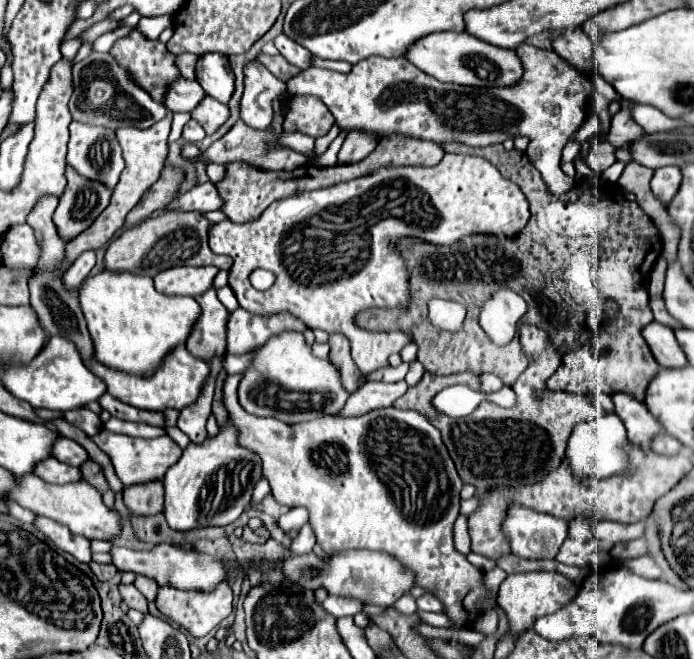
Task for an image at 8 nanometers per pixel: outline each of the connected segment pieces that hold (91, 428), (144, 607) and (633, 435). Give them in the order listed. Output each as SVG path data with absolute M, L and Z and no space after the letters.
M74 409L74 411L68 411L68 413L64 413L64 419L66 419L70 425L82 429L88 437L94 437L96 431L102 429L100 417L98 417L96 413L92 413L92 411L88 411L88 409Z
M120 585L120 595L122 595L122 601L124 601L130 609L148 613L148 601L146 601L146 597L144 597L134 585Z
M612 393L610 397L614 401L616 415L628 431L628 441L638 445L640 449L650 449L650 441L664 431L662 425L656 419L652 419L646 405L636 401L634 397L626 393Z

